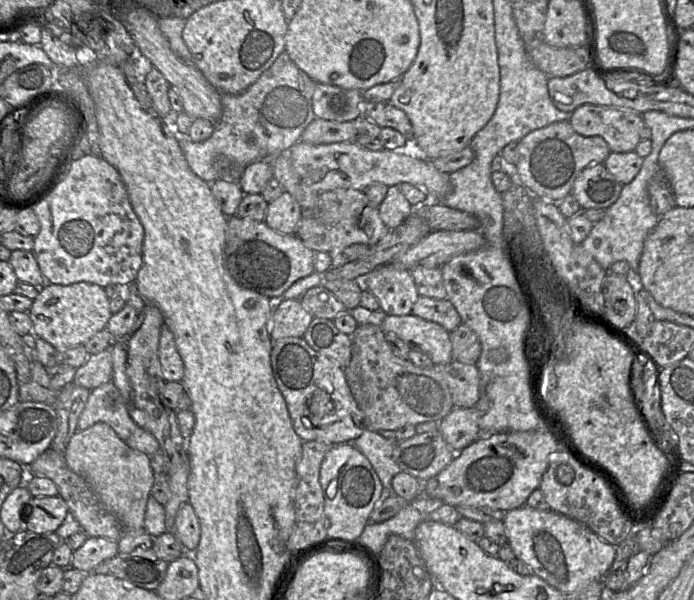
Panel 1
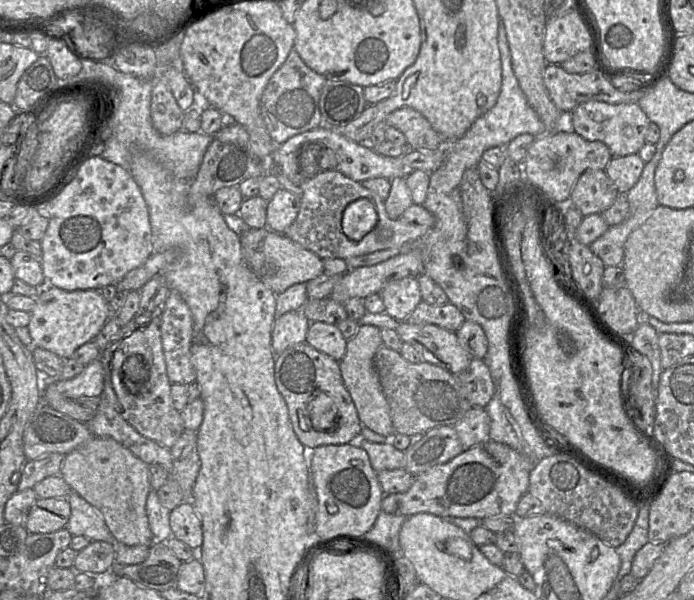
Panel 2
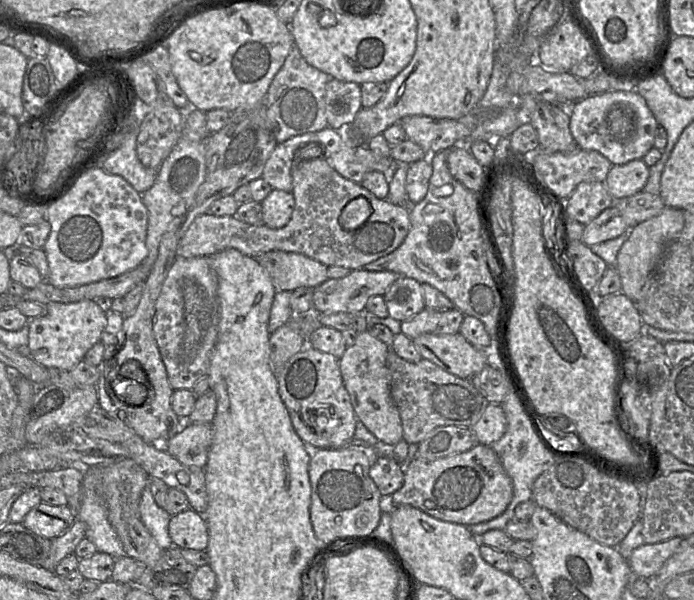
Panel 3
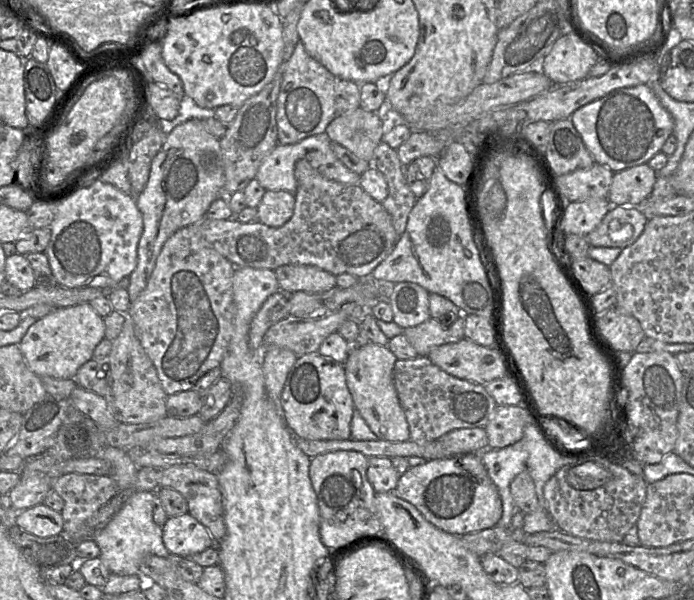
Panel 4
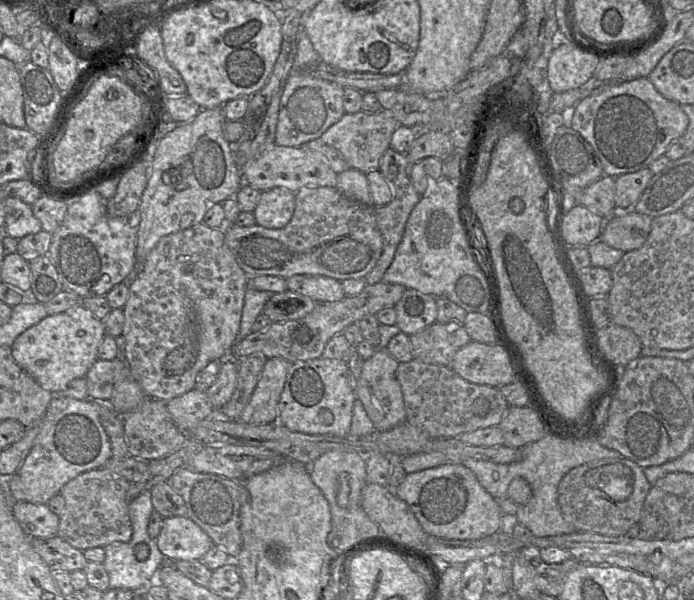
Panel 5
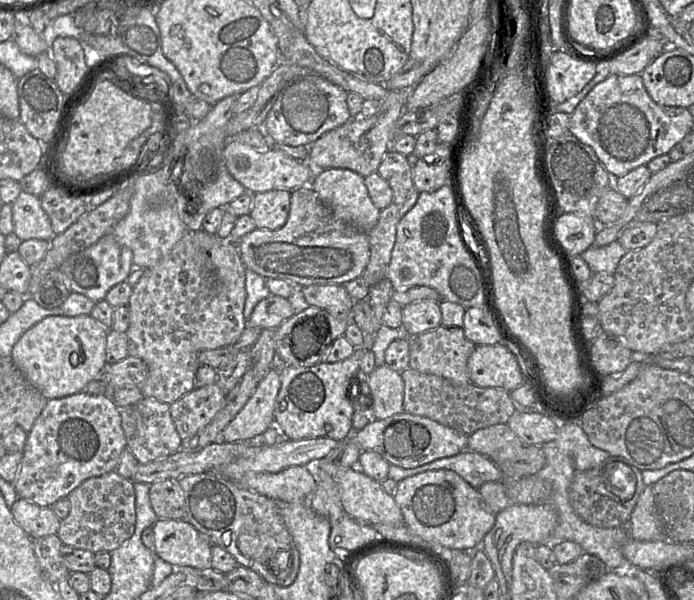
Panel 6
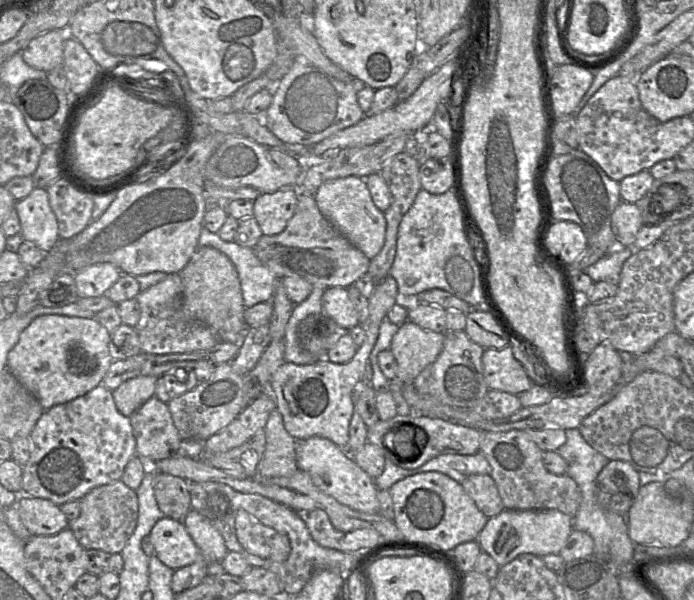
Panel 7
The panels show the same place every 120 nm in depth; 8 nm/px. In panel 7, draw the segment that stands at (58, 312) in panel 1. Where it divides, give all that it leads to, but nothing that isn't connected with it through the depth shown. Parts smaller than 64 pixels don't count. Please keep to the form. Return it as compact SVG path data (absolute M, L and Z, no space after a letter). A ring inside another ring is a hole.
M42 315L35 318L27 328L20 334L19 340L12 350L8 353L7 369L20 381L20 383L39 401L44 410L51 407L69 402L77 397L83 396L95 387L102 384L102 381L114 361L109 352L110 333L97 320L81 317L63 315Z

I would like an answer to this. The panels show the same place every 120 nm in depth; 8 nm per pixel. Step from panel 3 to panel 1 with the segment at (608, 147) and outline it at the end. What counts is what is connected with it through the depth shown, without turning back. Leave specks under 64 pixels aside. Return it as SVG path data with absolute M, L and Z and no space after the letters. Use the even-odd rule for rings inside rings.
M584 104L576 108L569 120L576 133L585 137L599 136L603 138L609 146L611 152L627 153L635 151L641 141L642 114L635 111L627 111L616 108L601 107L591 104Z

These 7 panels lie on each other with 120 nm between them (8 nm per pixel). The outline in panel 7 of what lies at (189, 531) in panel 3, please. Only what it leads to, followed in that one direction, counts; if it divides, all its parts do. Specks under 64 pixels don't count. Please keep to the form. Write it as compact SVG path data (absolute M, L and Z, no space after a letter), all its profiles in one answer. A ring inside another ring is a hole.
M163 516L152 528L149 538L159 560L177 570L197 561L200 552L183 521Z

